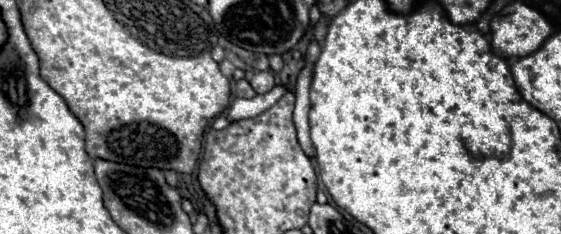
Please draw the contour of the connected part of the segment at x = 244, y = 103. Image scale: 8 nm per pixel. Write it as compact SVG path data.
M274 86L272 92L266 92L266 94L260 94L260 96L254 96L254 98L240 98L240 100L234 100L230 110L228 110L228 120L230 122L236 122L236 120L244 120L244 118L254 118L262 112L266 112L270 106L274 106L280 96L284 94L286 90L282 86Z

